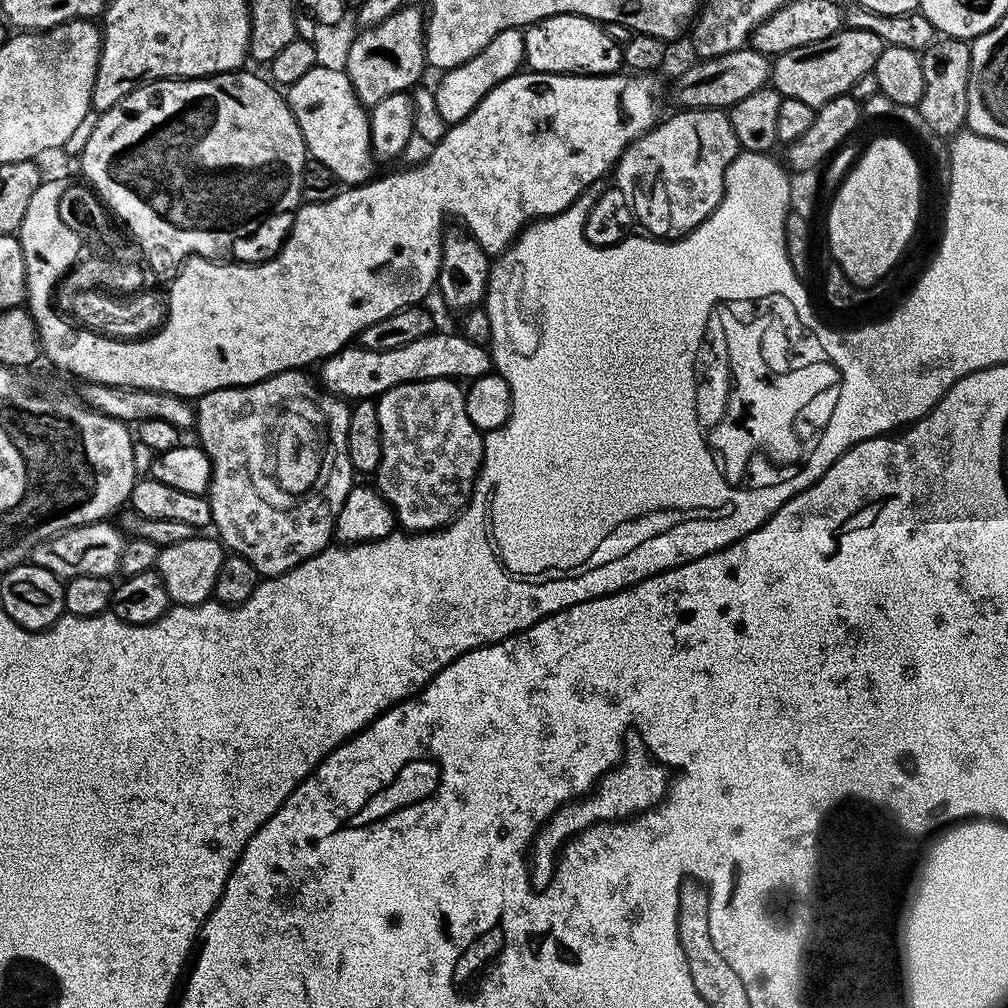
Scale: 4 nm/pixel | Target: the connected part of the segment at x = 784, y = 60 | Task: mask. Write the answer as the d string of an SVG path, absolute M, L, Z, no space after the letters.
M843 27L838 34L830 34L830 38L822 38L822 42L810 42L810 46L798 46L798 50L786 50L781 56L771 61L771 87L780 93L781 97L798 98L798 102L806 102L806 106L818 109L834 98L848 94L856 82L867 72L875 69L878 54L886 47L884 40L878 34L870 34L870 30Z

